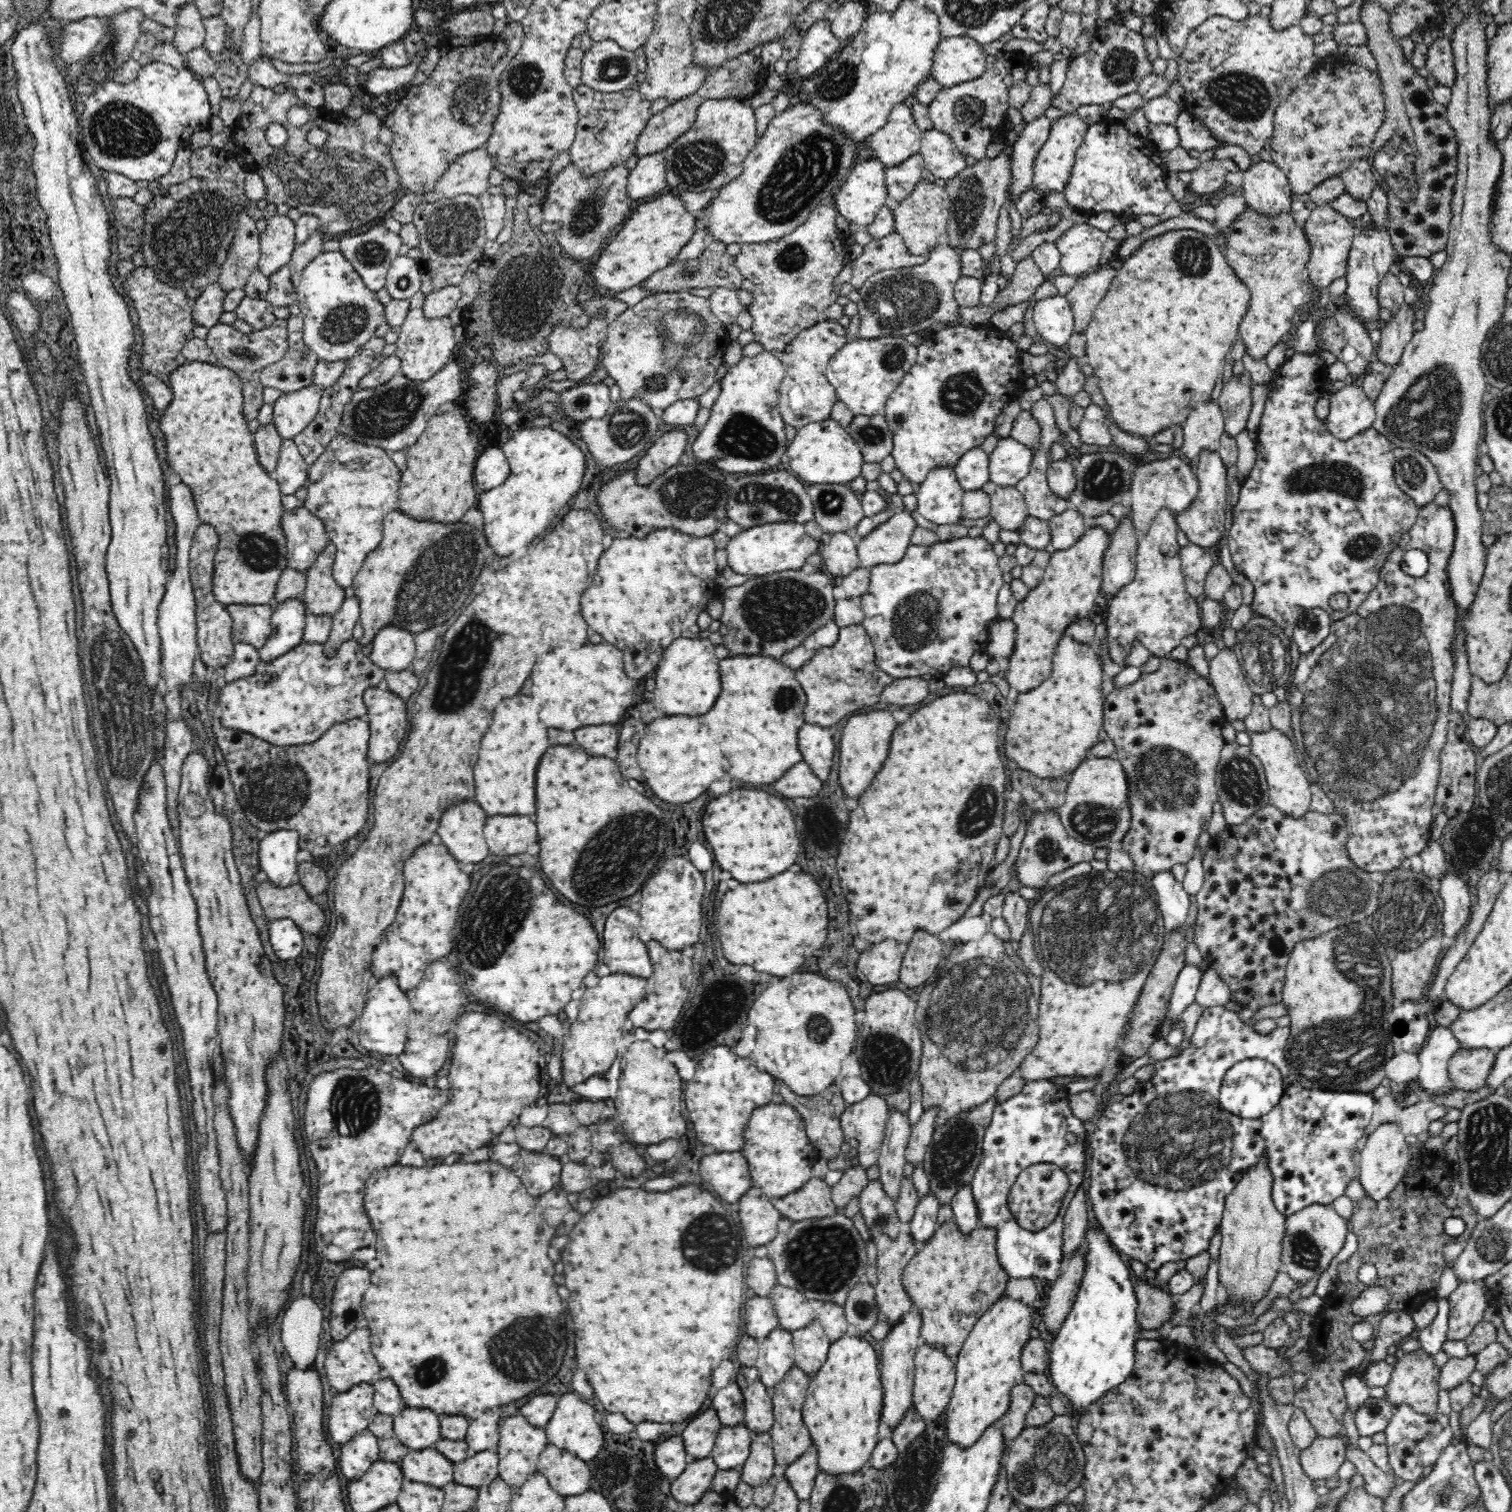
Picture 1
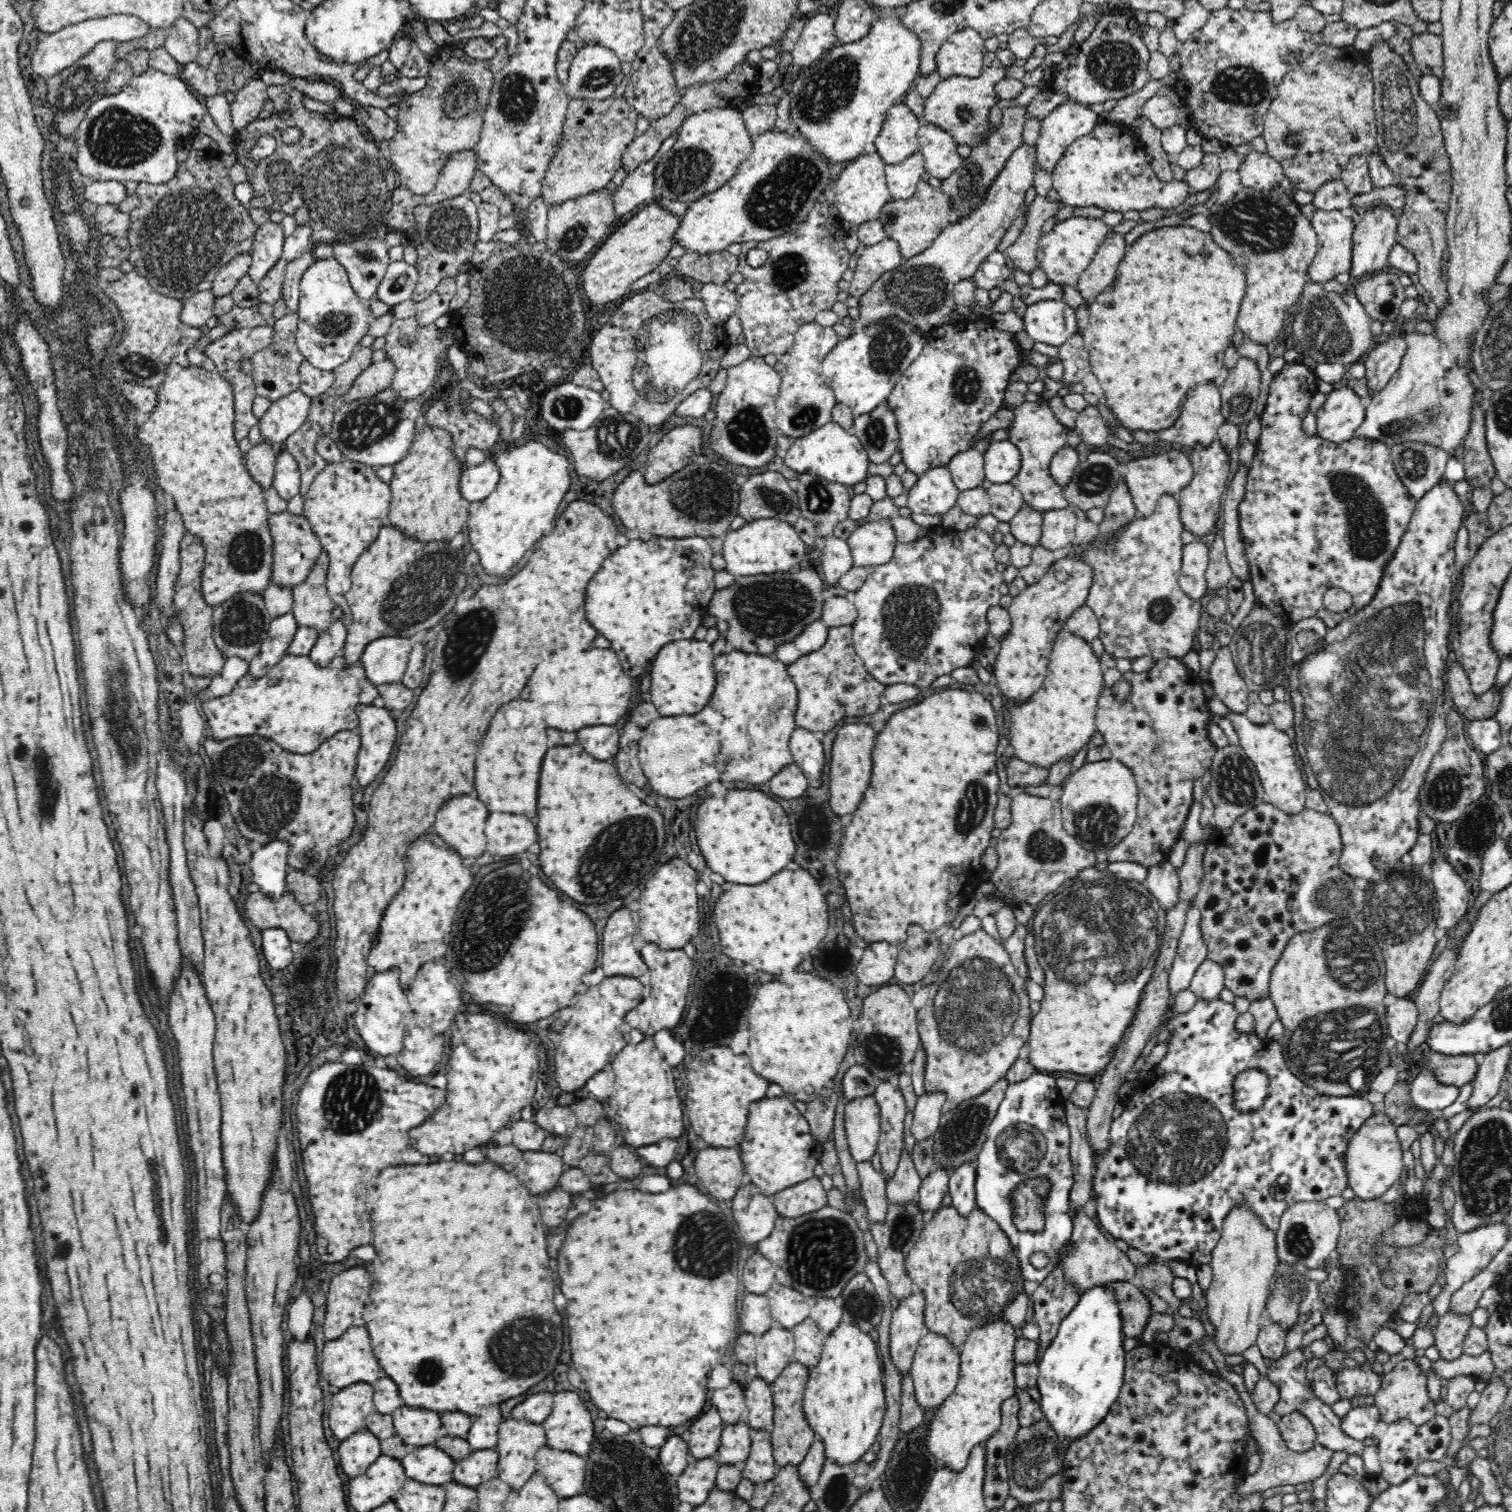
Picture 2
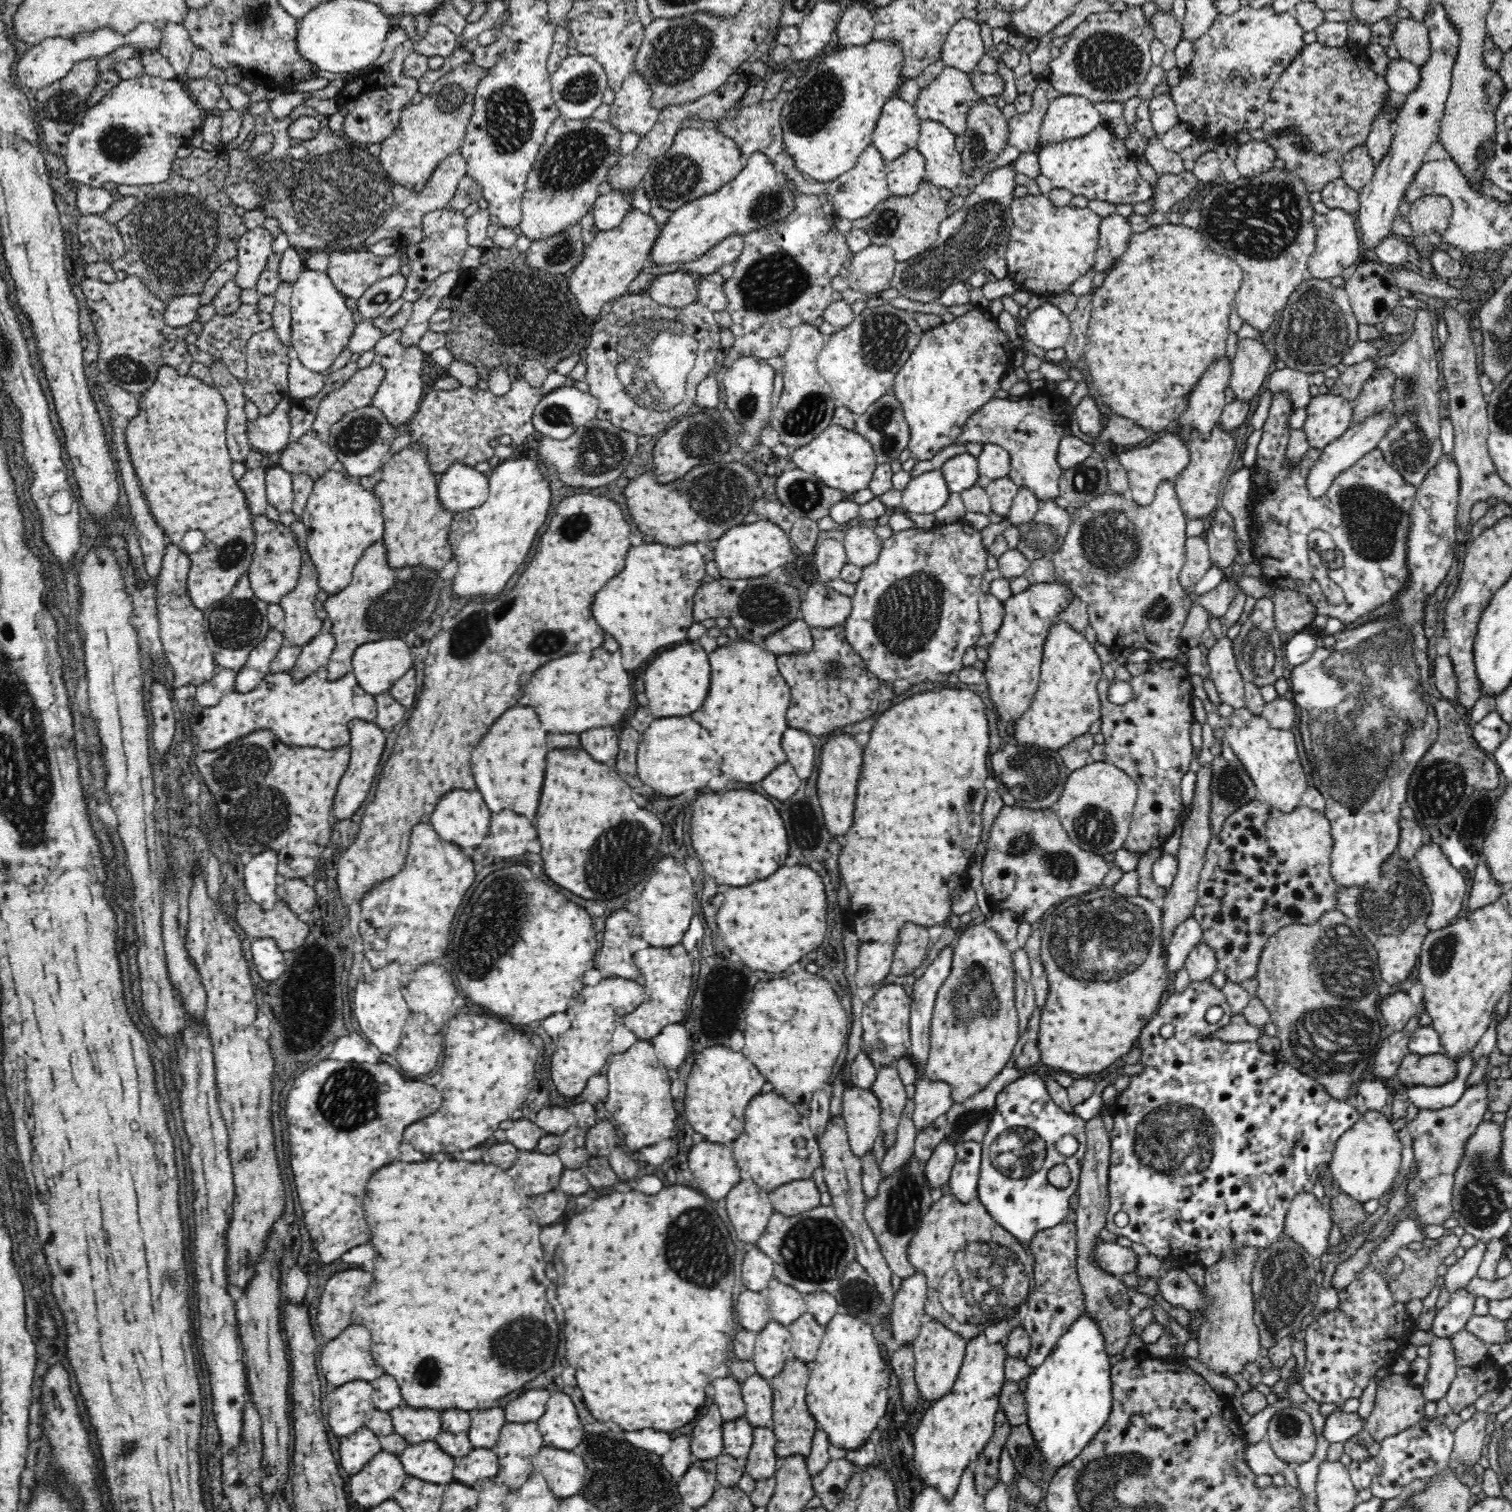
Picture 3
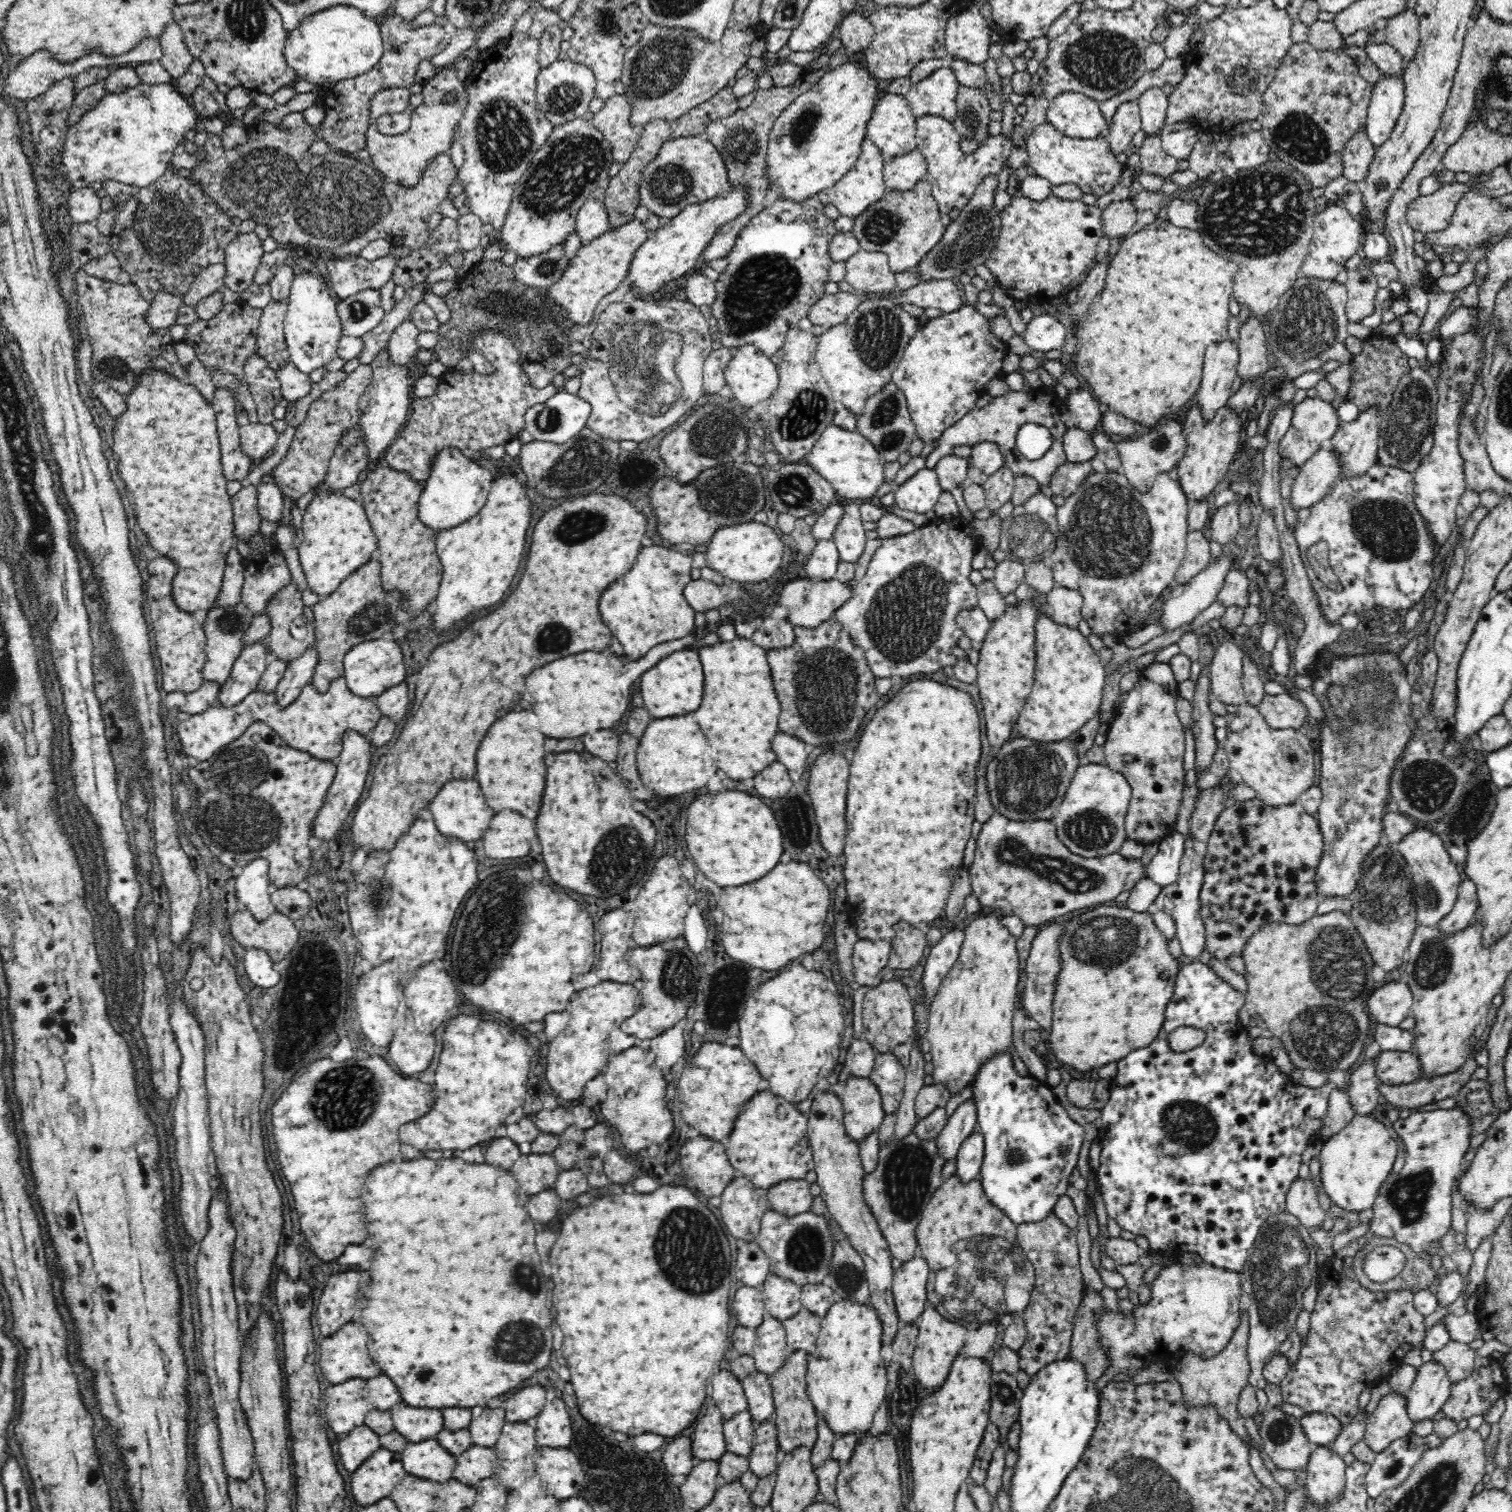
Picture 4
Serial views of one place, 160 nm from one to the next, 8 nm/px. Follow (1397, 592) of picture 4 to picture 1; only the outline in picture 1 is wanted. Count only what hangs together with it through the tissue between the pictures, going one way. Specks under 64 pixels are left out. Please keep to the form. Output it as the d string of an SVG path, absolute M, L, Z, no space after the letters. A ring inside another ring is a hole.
M1296 353L1277 369L1275 378L1272 380L1274 384L1272 384L1272 390L1269 390L1269 396L1263 411L1264 415L1257 430L1256 464L1252 473L1248 476L1248 480L1241 486L1238 503L1233 510L1233 521L1230 522L1225 535L1225 541L1230 548L1235 568L1245 574L1246 578L1253 584L1254 594L1250 605L1255 617L1272 619L1290 637L1292 637L1298 618L1305 610L1310 610L1310 608L1322 608L1329 612L1333 622L1343 620L1346 616L1353 614L1376 586L1379 581L1380 570L1389 554L1395 549L1395 546L1398 546L1398 542L1405 532L1408 532L1414 526L1419 508L1416 501L1396 484L1395 463L1397 451L1395 446L1384 435L1370 427L1362 430L1355 438L1342 442L1326 429L1325 421L1317 418L1315 405L1324 396L1323 390L1327 385L1328 369L1317 354ZM1336 592L1348 594L1349 606L1346 610L1334 611L1328 604L1328 598L1332 594L1336 594Z

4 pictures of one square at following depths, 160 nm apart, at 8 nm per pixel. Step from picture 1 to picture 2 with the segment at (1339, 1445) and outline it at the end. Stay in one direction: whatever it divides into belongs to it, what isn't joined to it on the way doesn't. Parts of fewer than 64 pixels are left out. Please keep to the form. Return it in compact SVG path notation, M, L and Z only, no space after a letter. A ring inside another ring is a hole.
M1205 1334L1200 1340L1201 1348L1207 1354L1210 1354L1210 1358L1216 1366L1217 1375L1224 1380L1224 1382L1230 1383L1238 1397L1242 1399L1244 1408L1246 1409L1246 1417L1248 1417L1249 1437L1250 1440L1256 1440L1260 1446L1261 1464L1260 1468L1253 1474L1245 1474L1244 1478L1239 1481L1237 1486L1237 1493L1239 1498L1244 1498L1246 1494L1250 1492L1260 1492L1268 1490L1268 1488L1274 1488L1275 1486L1286 1486L1286 1484L1300 1484L1300 1482L1311 1482L1315 1478L1322 1476L1334 1454L1333 1450L1325 1448L1320 1444L1316 1444L1314 1448L1307 1450L1303 1453L1294 1452L1286 1447L1284 1440L1281 1438L1278 1425L1276 1425L1276 1419L1273 1419L1269 1415L1262 1414L1256 1405L1254 1405L1251 1399L1251 1393L1246 1388L1244 1376L1240 1373L1235 1373L1231 1367L1226 1364L1225 1357L1216 1347L1215 1341L1211 1335Z

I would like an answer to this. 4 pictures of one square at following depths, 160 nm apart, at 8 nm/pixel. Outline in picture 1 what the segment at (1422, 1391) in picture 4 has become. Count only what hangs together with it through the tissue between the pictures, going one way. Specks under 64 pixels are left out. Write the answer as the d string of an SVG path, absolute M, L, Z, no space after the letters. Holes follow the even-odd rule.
M1485 1281L1459 1283L1448 1297L1448 1341L1465 1341L1482 1322L1488 1306Z

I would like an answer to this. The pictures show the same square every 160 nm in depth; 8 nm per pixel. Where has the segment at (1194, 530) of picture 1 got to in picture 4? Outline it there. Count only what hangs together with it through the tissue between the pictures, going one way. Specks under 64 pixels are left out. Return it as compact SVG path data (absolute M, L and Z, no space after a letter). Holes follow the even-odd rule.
M1194 404L1186 412L1186 422L1183 431L1186 437L1186 450L1180 458L1174 471L1178 478L1182 491L1186 493L1188 500L1198 502L1204 498L1210 498L1210 492L1220 483L1228 473L1230 464L1234 462L1234 454L1240 444L1240 432L1244 426L1245 415L1236 413L1232 408L1224 406L1217 411L1213 420L1204 421L1204 415L1200 411L1200 405Z

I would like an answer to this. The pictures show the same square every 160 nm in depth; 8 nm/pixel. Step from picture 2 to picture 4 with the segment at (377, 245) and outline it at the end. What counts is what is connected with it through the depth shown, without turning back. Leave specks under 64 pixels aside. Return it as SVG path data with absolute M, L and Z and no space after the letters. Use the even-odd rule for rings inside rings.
M360 256L332 258L327 264L334 292L342 299L368 289L380 289L390 280L397 260L390 256L368 261Z

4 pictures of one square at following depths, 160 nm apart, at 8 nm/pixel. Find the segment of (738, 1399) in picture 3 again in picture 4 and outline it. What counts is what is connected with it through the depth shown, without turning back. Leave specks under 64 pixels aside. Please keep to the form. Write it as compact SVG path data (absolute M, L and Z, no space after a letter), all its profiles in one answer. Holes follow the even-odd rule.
M720 1370L712 1378L712 1400L725 1419L744 1412L748 1408L741 1380L731 1370Z

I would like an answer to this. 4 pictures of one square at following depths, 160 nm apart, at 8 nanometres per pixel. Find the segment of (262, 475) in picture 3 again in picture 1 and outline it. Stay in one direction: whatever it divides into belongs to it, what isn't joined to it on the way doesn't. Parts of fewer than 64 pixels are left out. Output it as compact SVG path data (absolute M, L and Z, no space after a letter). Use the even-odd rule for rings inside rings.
M274 423L260 426L253 437L258 463L264 466L264 471L267 474L272 476L279 459L282 437L276 431Z

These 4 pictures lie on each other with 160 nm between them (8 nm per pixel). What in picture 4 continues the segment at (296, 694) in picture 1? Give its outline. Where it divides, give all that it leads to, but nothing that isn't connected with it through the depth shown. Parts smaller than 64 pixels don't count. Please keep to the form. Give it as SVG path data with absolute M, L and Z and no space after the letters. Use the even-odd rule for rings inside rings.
M344 677L335 678L325 693L319 693L308 683L298 698L280 709L274 693L251 692L242 702L233 707L216 705L200 714L182 717L175 730L182 750L198 762L208 760L223 746L234 742L252 722L262 721L271 726L290 747L306 751L318 761L331 761L342 750L342 736L347 730L354 730L366 736L378 724L381 714L378 705L371 698L362 698L348 689Z

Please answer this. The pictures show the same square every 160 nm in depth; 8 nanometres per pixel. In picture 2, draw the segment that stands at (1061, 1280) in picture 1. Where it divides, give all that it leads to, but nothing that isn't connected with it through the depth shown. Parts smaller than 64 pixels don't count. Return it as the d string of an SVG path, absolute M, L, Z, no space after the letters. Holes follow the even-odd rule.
M1076 1210L1071 1214L1073 1230L1071 1249L1065 1258L1065 1277L1079 1288L1090 1289L1106 1285L1114 1281L1128 1281L1134 1278L1136 1266L1128 1259L1128 1255L1114 1243L1110 1242L1101 1226L1097 1226L1088 1215Z

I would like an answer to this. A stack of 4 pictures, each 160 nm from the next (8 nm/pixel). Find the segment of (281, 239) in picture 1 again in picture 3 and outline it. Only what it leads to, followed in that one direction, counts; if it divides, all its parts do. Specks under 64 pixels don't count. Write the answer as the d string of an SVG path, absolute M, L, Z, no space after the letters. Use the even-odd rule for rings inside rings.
M261 226L247 230L238 240L235 258L238 270L236 270L233 281L240 287L240 290L255 288L270 254L273 253L270 249L272 241L270 232Z

